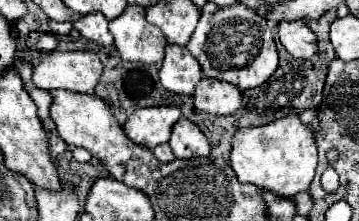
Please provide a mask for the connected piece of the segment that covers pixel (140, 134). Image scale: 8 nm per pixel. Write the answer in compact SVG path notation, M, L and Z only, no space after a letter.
M146 107L134 111L126 123L124 133L138 145L154 149L158 143L170 139L174 123L180 119L178 107Z

